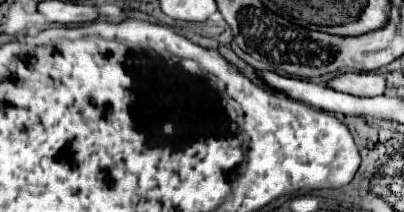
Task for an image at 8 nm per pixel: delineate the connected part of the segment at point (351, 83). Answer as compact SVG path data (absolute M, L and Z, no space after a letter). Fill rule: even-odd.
M349 71L327 81L331 89L349 93L355 97L377 97L385 93L385 77L379 73L357 73Z

